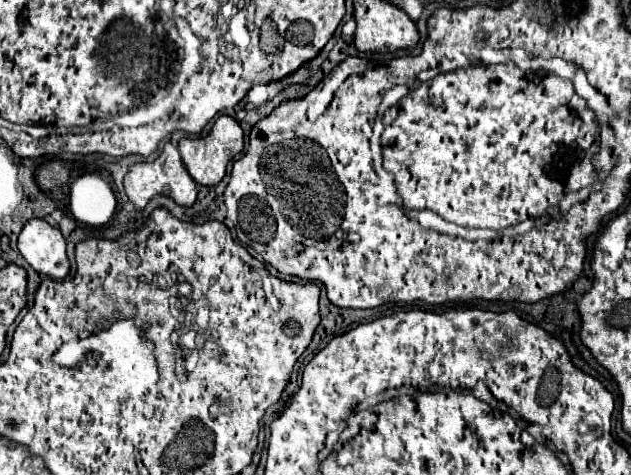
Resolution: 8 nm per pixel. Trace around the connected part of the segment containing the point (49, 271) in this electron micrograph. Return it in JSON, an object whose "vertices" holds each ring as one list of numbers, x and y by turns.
{"vertices":[[30,219,24,225,18,237,18,251,36,273,64,279,70,271,66,239,60,229,48,225,44,219]]}

